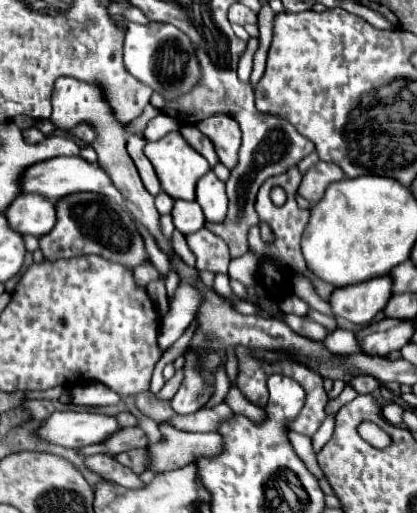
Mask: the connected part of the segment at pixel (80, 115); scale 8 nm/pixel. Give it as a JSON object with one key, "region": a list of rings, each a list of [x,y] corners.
{"region":[[[57,79],[57,81],[55,81],[55,87],[53,87],[53,97],[51,97],[51,101],[53,101],[53,113],[51,113],[49,121],[51,121],[57,129],[61,129],[61,131],[71,131],[71,129],[73,129],[77,123],[81,123],[81,121],[87,121],[87,123],[91,123],[91,125],[97,129],[99,137],[95,139],[93,149],[95,149],[95,153],[97,153],[97,157],[99,157],[101,169],[111,177],[111,181],[115,183],[115,187],[123,193],[123,197],[125,197],[125,207],[129,209],[129,213],[133,213],[135,219],[151,231],[151,235],[157,239],[159,247],[167,253],[167,251],[171,249],[171,241],[167,241],[165,237],[161,237],[161,231],[159,231],[159,213],[157,213],[157,209],[155,209],[155,205],[153,205],[153,197],[151,197],[151,195],[147,193],[147,189],[143,187],[141,177],[139,177],[139,173],[137,173],[137,167],[133,165],[129,153],[125,151],[125,141],[127,141],[127,137],[125,137],[125,133],[123,133],[121,123],[117,123],[115,117],[109,113],[109,105],[105,105],[105,99],[101,97],[101,91],[99,91],[95,85],[81,83],[81,81],[77,81],[77,79]]]}

